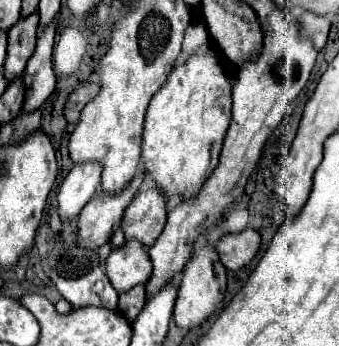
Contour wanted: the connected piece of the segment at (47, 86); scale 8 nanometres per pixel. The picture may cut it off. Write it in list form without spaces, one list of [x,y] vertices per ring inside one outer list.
[[[55,24],[47,26],[47,30],[39,34],[37,48],[23,72],[23,86],[25,86],[25,102],[21,108],[23,112],[33,112],[41,108],[41,104],[55,90],[53,44],[55,44]]]

